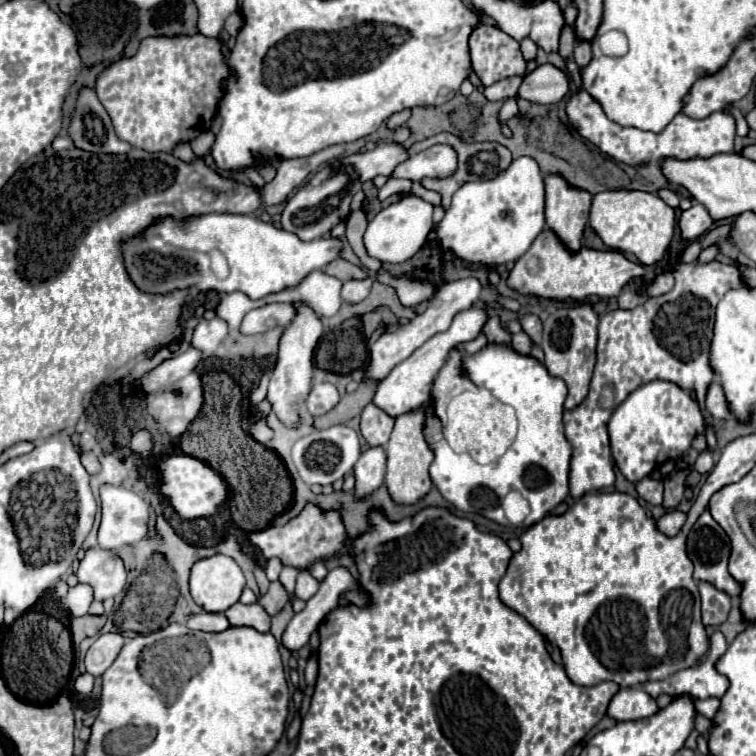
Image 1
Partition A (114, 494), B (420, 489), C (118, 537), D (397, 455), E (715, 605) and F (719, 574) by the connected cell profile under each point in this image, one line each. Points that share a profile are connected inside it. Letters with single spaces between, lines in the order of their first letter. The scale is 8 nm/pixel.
A C
B D
E
F

